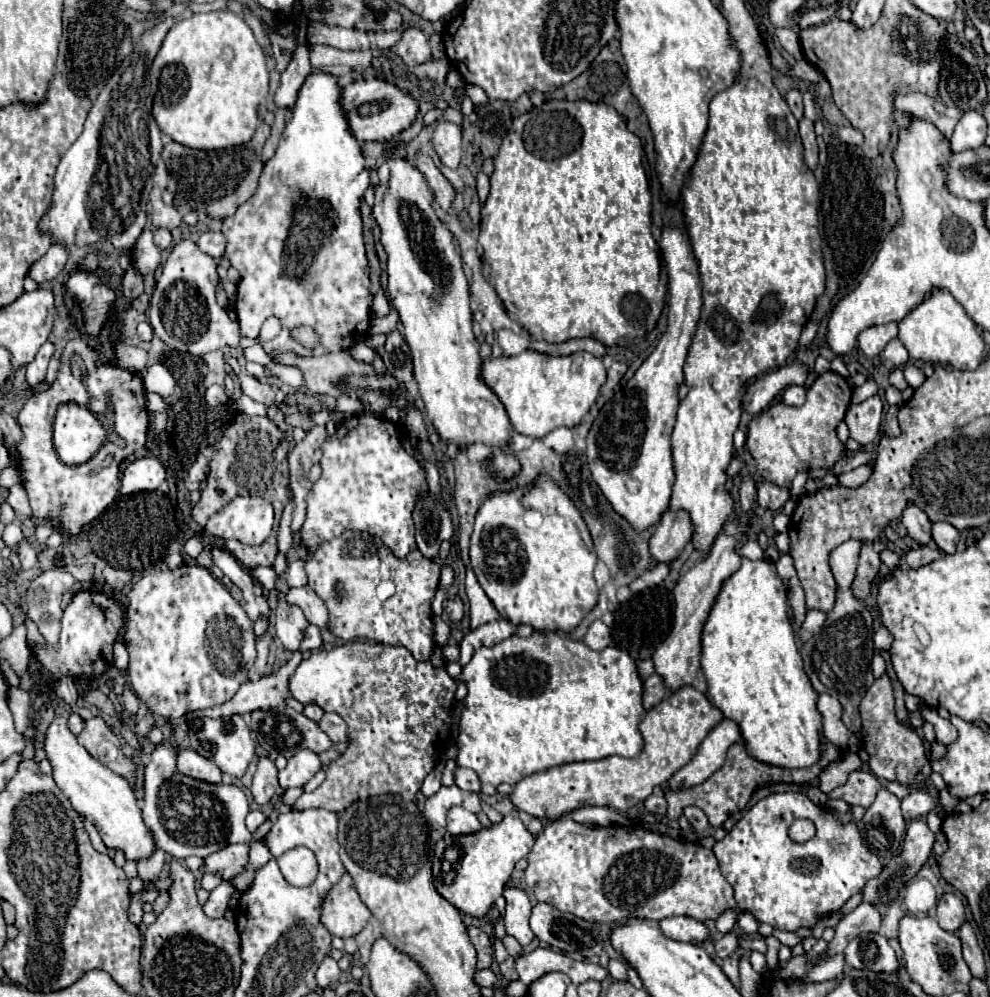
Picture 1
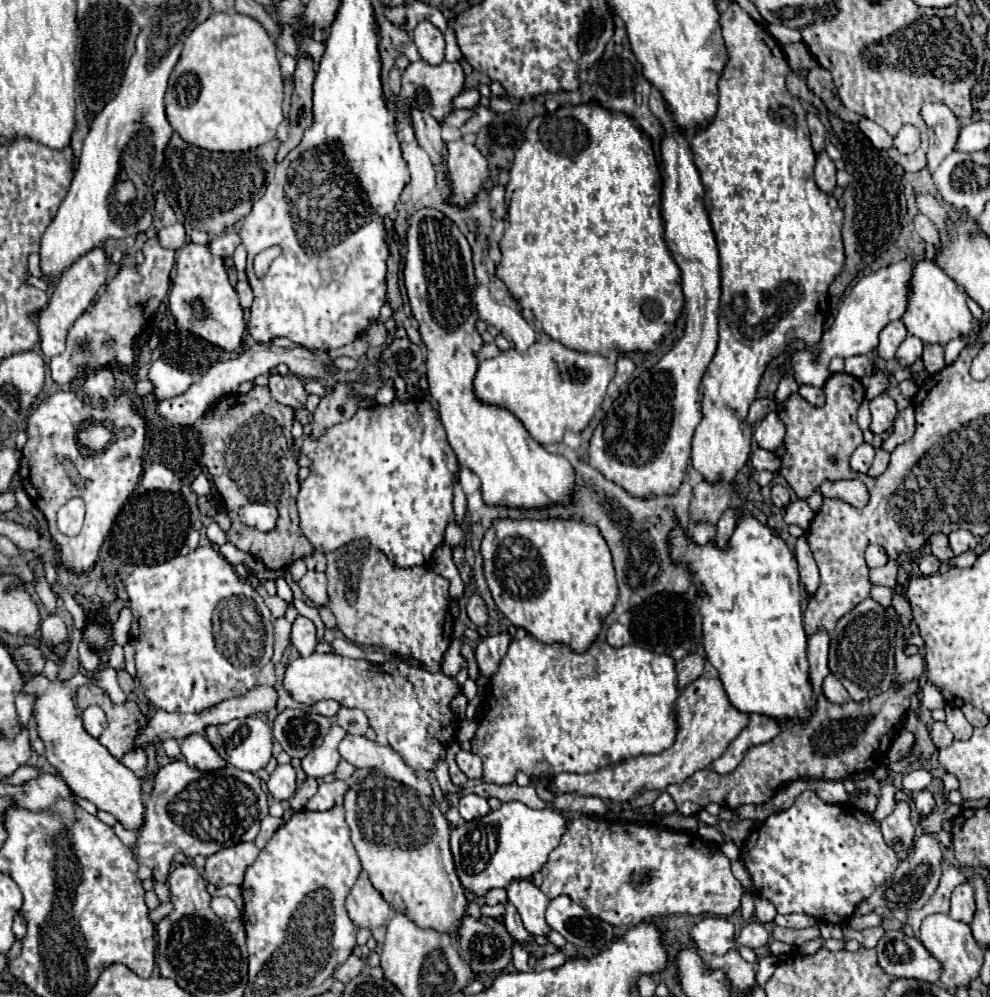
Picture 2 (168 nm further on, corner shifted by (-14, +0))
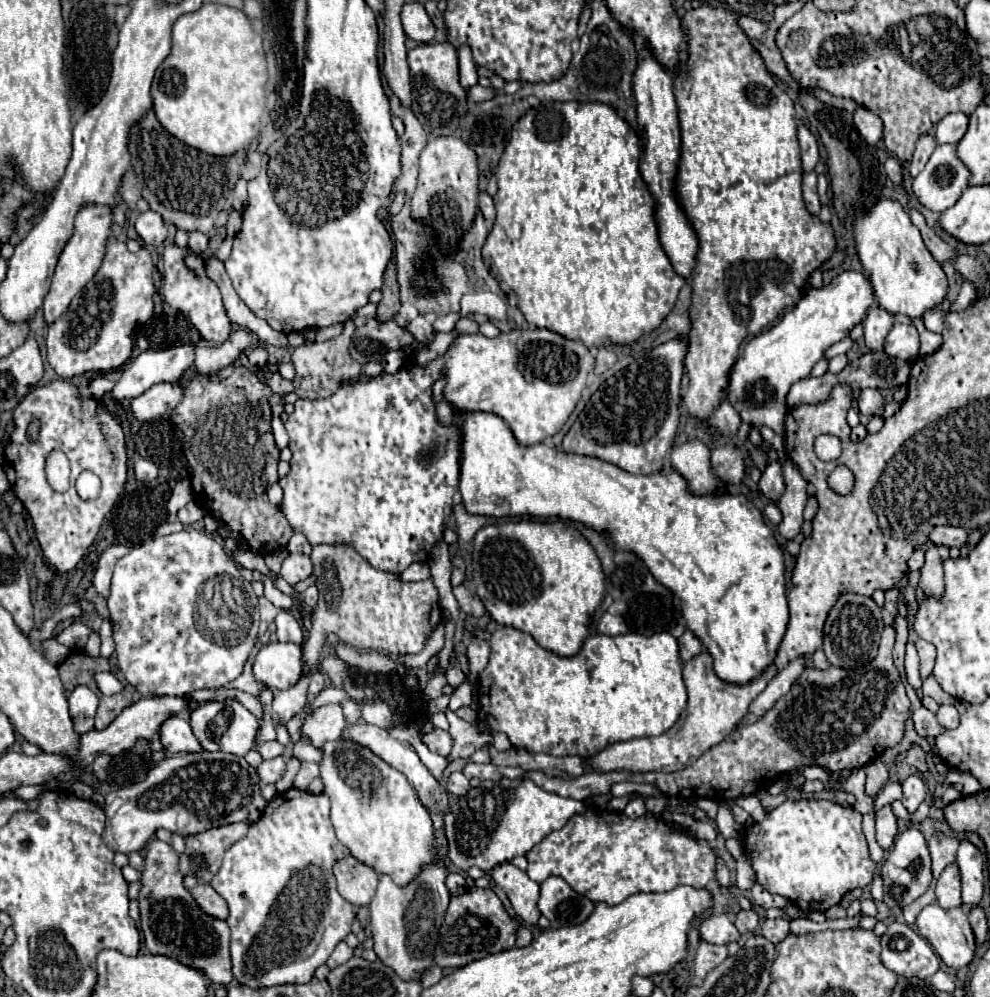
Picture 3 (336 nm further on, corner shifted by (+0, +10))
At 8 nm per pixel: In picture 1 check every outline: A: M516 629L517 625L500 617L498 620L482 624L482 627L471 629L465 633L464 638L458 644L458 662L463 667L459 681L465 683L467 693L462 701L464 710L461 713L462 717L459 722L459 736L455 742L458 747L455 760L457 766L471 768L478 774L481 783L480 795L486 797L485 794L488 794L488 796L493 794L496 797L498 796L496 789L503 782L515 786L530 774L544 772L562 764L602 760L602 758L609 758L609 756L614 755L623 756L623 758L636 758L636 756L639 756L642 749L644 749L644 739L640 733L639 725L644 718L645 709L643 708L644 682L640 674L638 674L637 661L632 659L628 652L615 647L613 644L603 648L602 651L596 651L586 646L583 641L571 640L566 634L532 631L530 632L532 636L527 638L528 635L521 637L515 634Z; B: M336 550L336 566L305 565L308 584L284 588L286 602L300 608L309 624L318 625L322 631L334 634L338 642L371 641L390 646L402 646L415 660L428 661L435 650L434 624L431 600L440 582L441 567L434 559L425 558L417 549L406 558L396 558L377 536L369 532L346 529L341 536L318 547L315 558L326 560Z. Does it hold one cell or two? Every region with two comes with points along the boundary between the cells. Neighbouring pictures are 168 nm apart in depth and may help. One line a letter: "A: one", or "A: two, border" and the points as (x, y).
A: two, border (514, 634), (493, 645), (478, 647), (473, 652), (471, 658), (462, 666)
B: two, border (306, 585), (327, 607), (327, 631)

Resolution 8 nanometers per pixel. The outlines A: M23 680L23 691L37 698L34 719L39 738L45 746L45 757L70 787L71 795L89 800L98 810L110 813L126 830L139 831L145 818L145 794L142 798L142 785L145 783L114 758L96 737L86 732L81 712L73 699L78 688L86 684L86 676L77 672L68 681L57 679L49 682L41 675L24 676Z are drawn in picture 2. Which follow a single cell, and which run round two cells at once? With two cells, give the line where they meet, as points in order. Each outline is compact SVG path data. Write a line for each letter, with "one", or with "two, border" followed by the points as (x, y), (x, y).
A: one

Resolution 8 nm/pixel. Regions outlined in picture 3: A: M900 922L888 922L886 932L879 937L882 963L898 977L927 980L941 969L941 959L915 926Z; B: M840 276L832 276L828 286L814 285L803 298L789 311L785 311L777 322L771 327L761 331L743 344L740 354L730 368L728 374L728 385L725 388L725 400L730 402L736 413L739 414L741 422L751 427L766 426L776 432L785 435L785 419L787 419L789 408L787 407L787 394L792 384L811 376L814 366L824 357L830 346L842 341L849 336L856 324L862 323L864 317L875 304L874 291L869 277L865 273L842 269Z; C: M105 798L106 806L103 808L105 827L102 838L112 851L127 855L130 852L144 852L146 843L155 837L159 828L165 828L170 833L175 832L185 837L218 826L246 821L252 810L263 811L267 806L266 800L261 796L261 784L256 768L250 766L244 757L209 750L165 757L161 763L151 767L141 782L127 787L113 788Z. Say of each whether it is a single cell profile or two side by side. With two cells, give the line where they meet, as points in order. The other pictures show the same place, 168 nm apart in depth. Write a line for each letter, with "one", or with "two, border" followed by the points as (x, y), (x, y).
A: one
B: one
C: one

